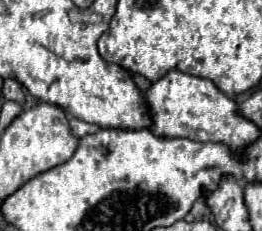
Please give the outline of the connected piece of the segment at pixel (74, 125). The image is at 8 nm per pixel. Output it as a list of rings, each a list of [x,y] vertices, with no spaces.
[[[69,118],[69,126],[71,126],[71,132],[75,138],[83,138],[87,134],[93,134],[95,130],[99,130],[97,124],[89,124],[85,120],[79,120],[79,118]]]

